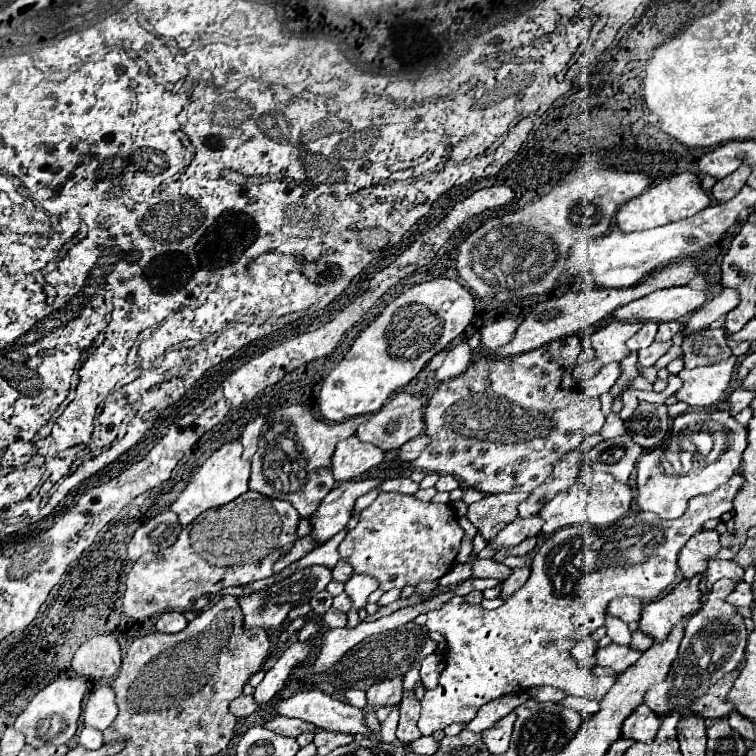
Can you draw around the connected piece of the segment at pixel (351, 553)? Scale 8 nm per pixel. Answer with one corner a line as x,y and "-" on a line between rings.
379,492
375,502
361,510
359,524
347,532
339,554
357,574
377,578
379,588
387,592
443,578
453,568
461,538
463,528
449,504
421,502
415,496
399,492

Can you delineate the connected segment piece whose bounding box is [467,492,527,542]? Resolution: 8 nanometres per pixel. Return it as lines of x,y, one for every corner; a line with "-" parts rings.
487,494
483,500
469,506
467,520
479,530
479,534
489,542
503,530
505,524
517,518
517,506
527,494

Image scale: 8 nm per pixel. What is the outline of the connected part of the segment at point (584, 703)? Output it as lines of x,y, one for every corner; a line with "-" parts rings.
565,696
559,704
565,706
565,708
571,708
575,712
579,712
581,716
593,716
599,710
597,702
587,700
587,698
575,698
575,696

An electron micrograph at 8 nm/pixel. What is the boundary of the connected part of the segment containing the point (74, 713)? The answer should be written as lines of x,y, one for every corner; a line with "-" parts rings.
61,678
45,686
37,696
27,704
27,708
15,720
15,728
21,730
27,738
29,746
41,744
67,744
75,732
81,714
81,700
85,696
87,682
79,678

